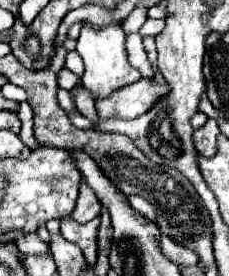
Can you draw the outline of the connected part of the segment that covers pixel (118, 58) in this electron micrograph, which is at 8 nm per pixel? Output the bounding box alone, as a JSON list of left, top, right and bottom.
[76,23,140,101]

